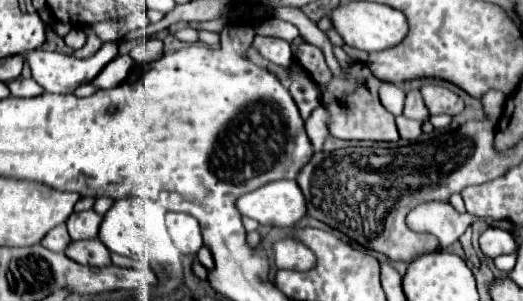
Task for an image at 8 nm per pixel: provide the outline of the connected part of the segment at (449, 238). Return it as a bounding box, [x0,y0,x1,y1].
[406,202,474,248]

